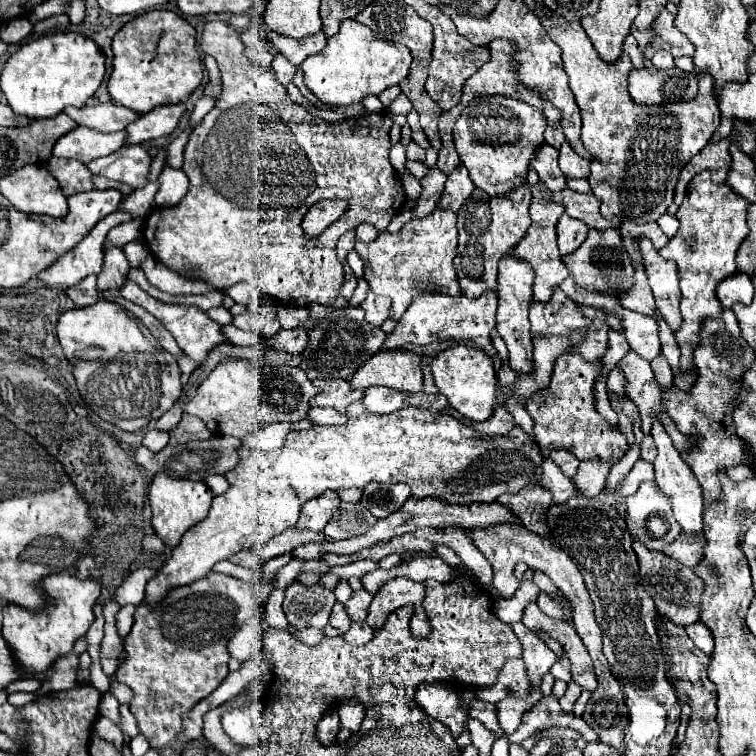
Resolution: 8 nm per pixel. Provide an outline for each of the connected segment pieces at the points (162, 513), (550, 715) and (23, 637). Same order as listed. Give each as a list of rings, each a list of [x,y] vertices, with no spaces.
[[[155,474],[153,482],[149,486],[149,502],[151,502],[151,526],[155,534],[167,544],[169,548],[175,548],[181,540],[181,536],[201,522],[211,506],[213,492],[205,482],[191,482],[191,480],[175,480],[167,474]]]
[[[549,694],[549,696],[543,696],[531,710],[527,710],[523,714],[523,720],[521,720],[519,728],[507,740],[515,742],[515,744],[521,744],[531,734],[535,734],[539,730],[545,730],[545,728],[551,728],[551,726],[573,728],[573,730],[581,732],[581,736],[587,742],[598,739],[597,734],[593,732],[593,728],[581,717],[573,714],[563,714],[563,710],[559,710],[558,699],[553,694]]]
[[[57,572],[43,580],[43,590],[49,594],[51,606],[43,612],[27,612],[15,604],[7,604],[3,608],[1,626],[1,634],[7,640],[23,678],[35,678],[39,682],[45,680],[57,658],[71,654],[75,638],[83,636],[93,624],[93,606],[101,594],[101,586],[97,580],[79,580],[71,572]]]

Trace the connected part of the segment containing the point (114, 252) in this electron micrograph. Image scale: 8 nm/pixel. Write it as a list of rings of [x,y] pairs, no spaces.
[[[107,246],[103,272],[97,278],[97,282],[99,282],[97,290],[117,290],[127,272],[129,272],[129,262],[127,262],[123,250]]]

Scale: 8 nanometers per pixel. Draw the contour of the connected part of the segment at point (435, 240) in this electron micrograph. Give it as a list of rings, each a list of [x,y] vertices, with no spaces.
[[[437,206],[427,218],[411,218],[395,234],[381,232],[373,242],[355,242],[355,250],[361,258],[367,258],[367,282],[375,294],[389,296],[393,300],[391,318],[399,320],[411,300],[419,292],[447,292],[453,296],[461,294],[457,270],[453,266],[457,250],[457,216],[449,208]]]

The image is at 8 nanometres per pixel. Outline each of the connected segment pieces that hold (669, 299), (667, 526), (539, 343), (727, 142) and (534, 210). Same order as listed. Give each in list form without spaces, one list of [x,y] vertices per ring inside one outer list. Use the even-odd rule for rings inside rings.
[[[641,240],[643,266],[649,276],[649,286],[655,296],[657,310],[673,332],[679,330],[683,318],[679,312],[679,270],[673,260],[665,260],[651,244],[651,240]]]
[[[655,482],[639,486],[635,494],[619,502],[627,508],[629,532],[649,550],[661,552],[681,534],[681,528],[671,514],[667,496],[661,494]]]
[[[575,330],[569,336],[533,336],[533,370],[519,376],[519,386],[515,386],[515,398],[527,398],[541,386],[547,386],[551,378],[551,366],[555,356],[579,346],[587,336],[587,330]]]
[[[733,136],[731,138],[723,138],[719,140],[715,146],[707,144],[697,156],[693,156],[687,166],[683,168],[681,172],[681,178],[675,186],[675,204],[679,206],[683,202],[683,194],[685,194],[685,188],[689,184],[689,180],[699,174],[703,168],[711,170],[711,178],[713,182],[725,182],[727,180],[727,174],[729,174],[729,168],[731,168],[731,152],[729,152],[729,146],[733,144]]]
[[[529,168],[527,174],[527,184],[531,186],[533,192],[533,202],[531,202],[531,220],[533,224],[529,226],[527,234],[521,238],[521,242],[515,246],[515,256],[519,258],[527,258],[527,262],[533,266],[535,270],[535,286],[533,286],[533,298],[535,300],[549,300],[551,298],[551,290],[555,286],[559,286],[559,282],[563,282],[563,278],[569,276],[567,266],[561,260],[561,254],[557,250],[557,236],[555,236],[555,224],[559,220],[559,216],[565,212],[565,208],[557,202],[551,202],[551,190],[545,188],[545,184],[539,180],[537,172],[533,168]]]

